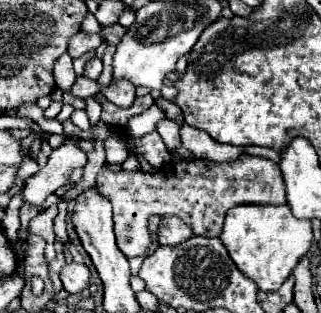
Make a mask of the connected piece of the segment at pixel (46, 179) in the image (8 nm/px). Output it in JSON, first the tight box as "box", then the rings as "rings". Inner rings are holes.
{"box":[22,135,86,205],"rings":[[[66,135],[64,145],[52,151],[48,157],[48,163],[32,177],[26,179],[26,187],[22,191],[24,203],[40,205],[50,193],[54,193],[58,187],[68,183],[70,173],[76,167],[86,165],[86,153],[78,147],[80,137]]]}

